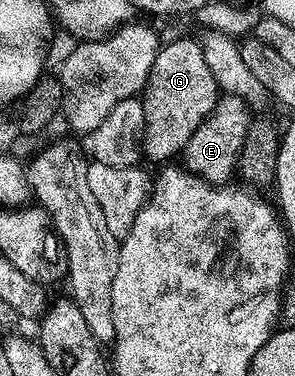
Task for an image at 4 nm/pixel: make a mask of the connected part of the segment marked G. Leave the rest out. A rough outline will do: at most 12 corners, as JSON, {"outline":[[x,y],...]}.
{"outline":[[164,41],[141,95],[142,153],[182,155],[219,84],[202,41]]}

